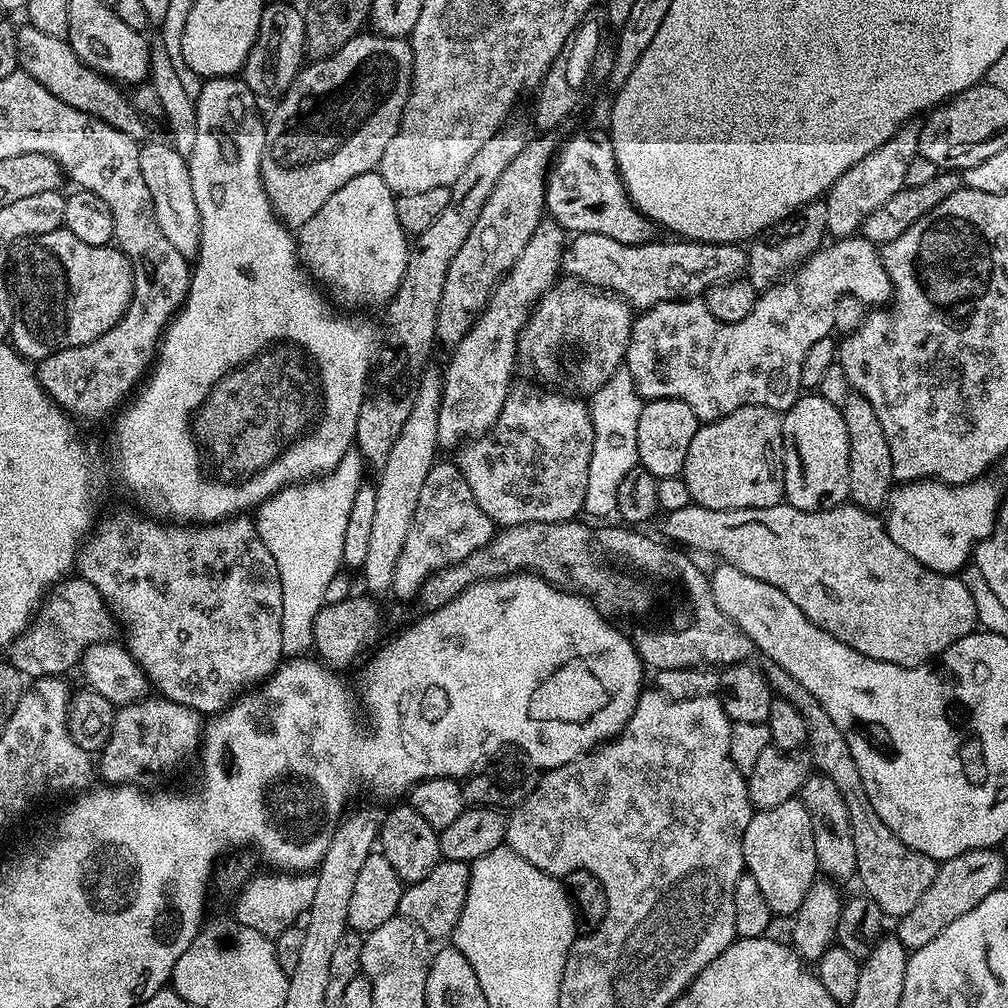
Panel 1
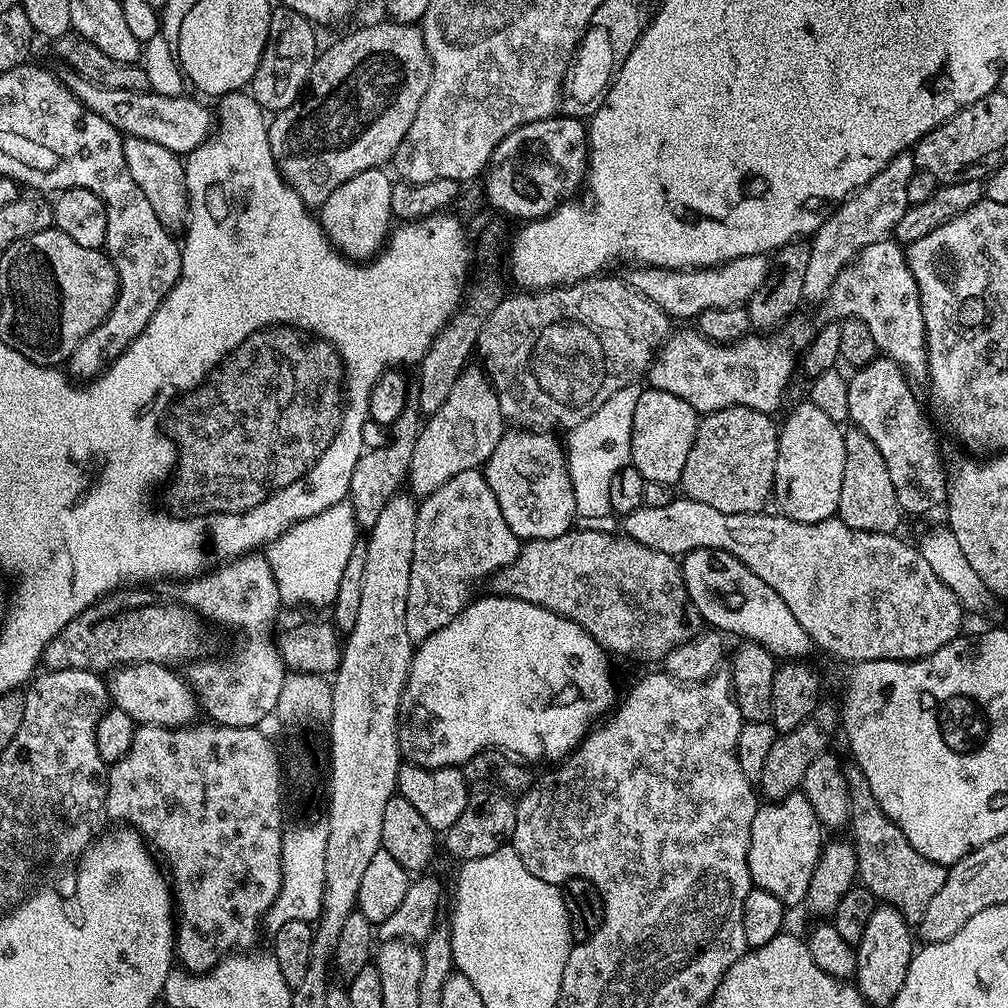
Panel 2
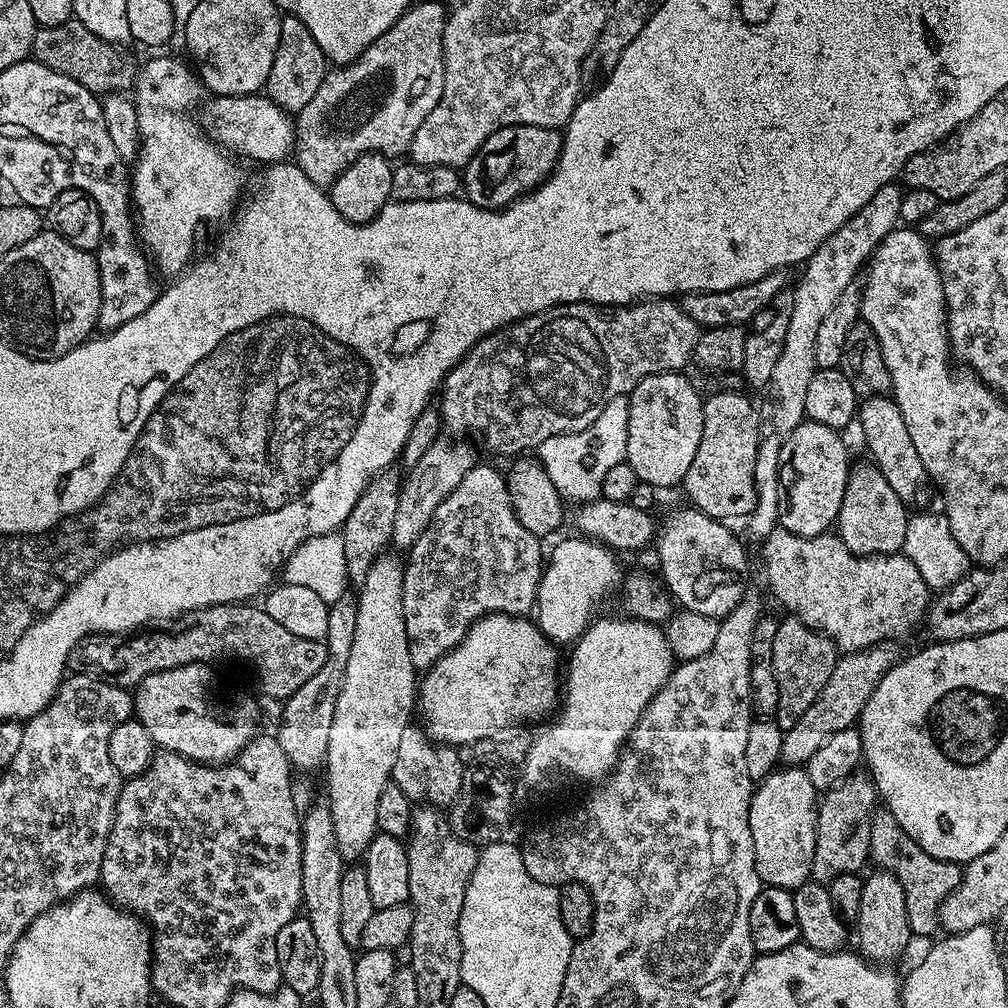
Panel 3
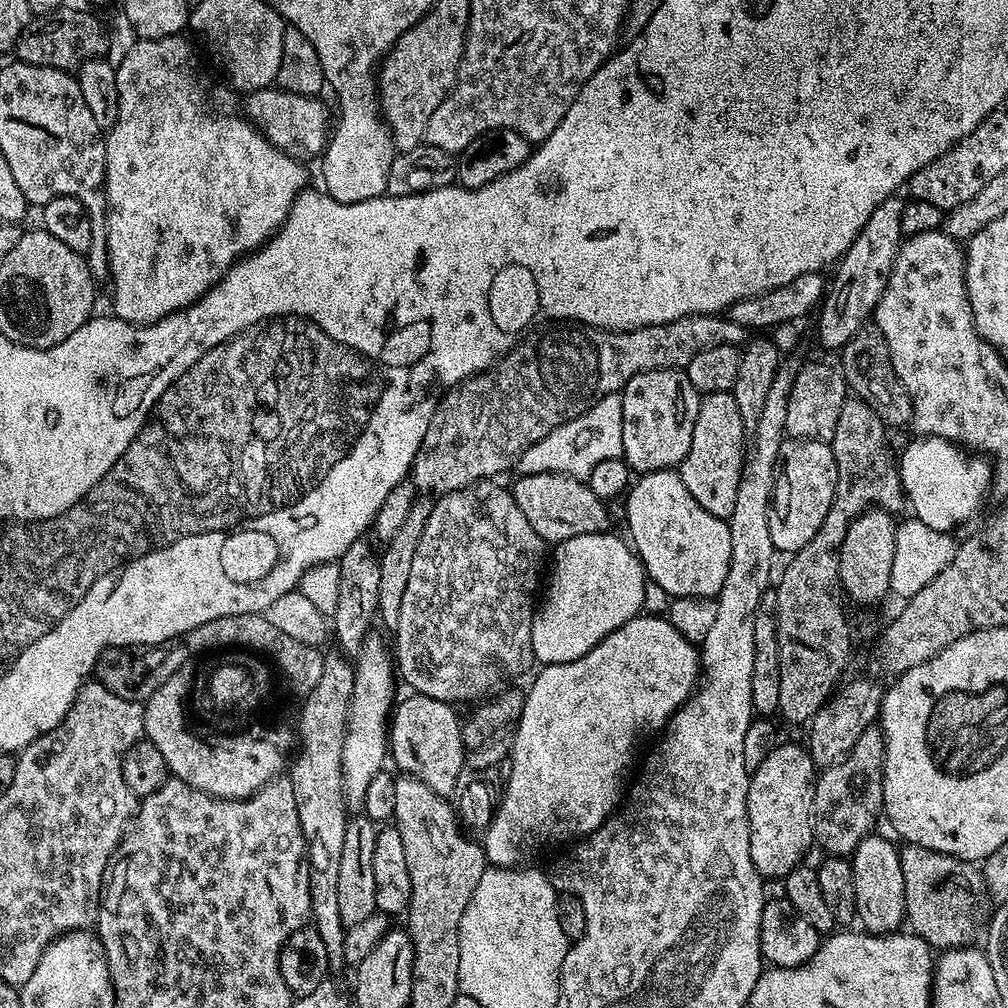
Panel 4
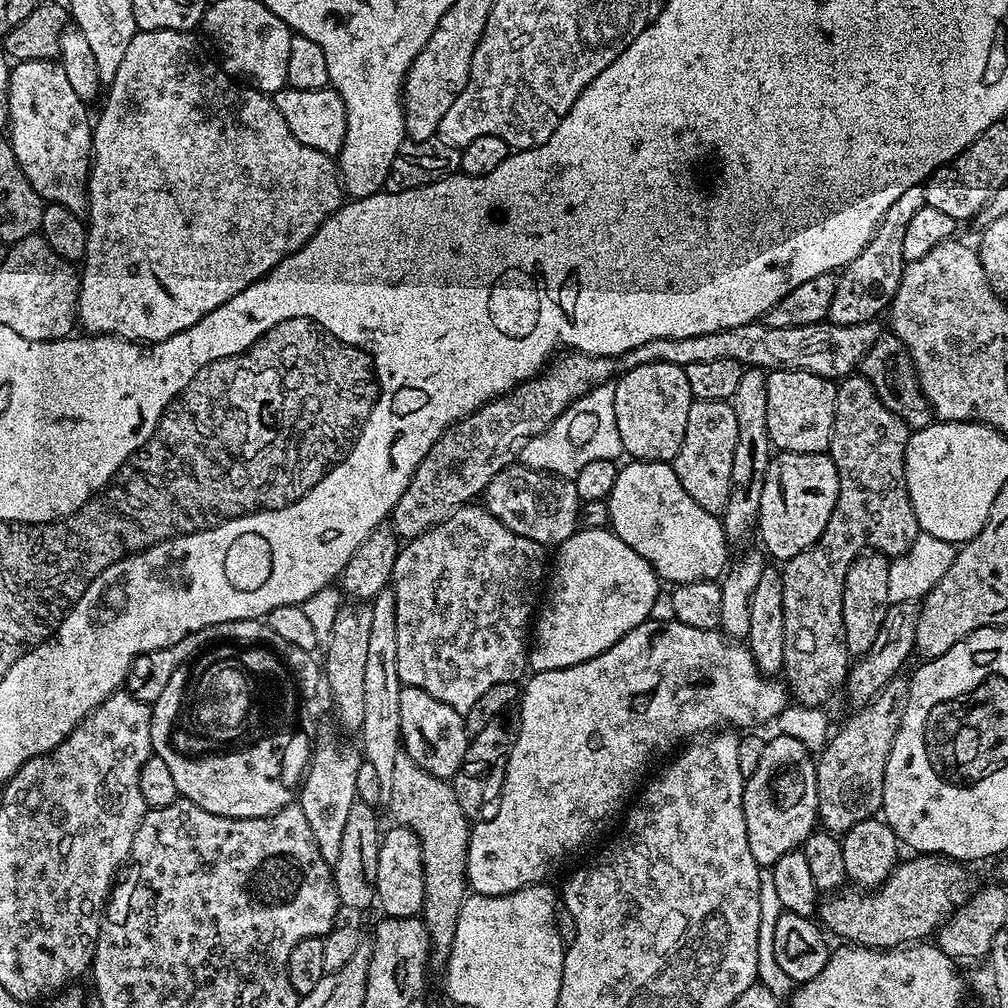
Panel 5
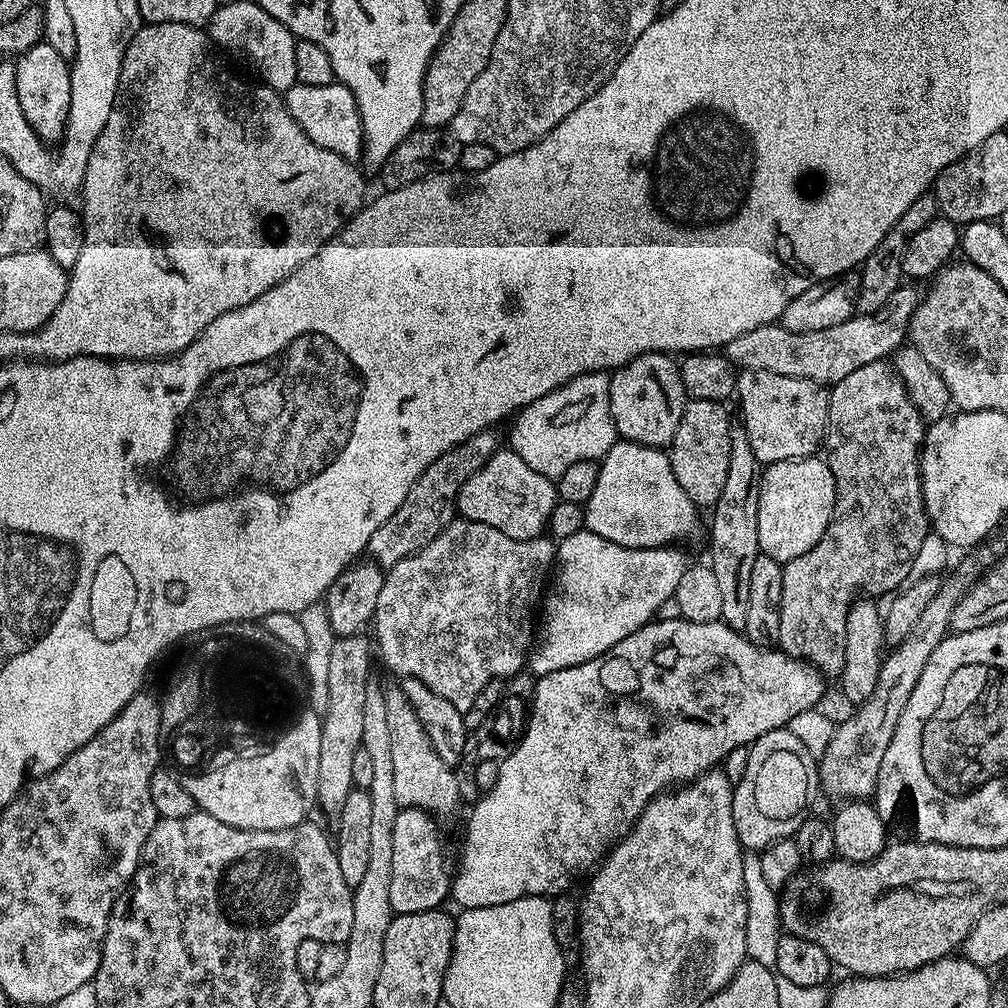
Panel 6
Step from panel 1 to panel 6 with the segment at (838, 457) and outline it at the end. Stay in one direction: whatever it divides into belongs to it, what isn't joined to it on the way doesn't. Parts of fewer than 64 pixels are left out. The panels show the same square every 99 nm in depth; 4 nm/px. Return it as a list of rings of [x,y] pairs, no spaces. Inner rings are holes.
[[[819,455],[803,456],[797,460],[774,462],[763,469],[760,477],[760,493],[758,494],[758,542],[763,555],[774,558],[780,564],[788,564],[798,554],[806,554],[810,546],[826,534],[826,526],[832,517],[836,501],[836,483],[834,474],[830,474],[827,459]]]

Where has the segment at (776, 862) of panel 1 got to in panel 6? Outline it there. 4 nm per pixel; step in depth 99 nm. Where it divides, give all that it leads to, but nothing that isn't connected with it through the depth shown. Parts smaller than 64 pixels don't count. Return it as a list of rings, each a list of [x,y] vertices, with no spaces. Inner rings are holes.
[[[775,728],[774,730],[770,730],[766,734],[762,734],[759,736],[754,743],[750,745],[748,748],[748,761],[746,762],[746,774],[742,774],[742,778],[736,783],[736,785],[732,789],[732,801],[734,802],[734,830],[738,830],[738,838],[740,839],[740,846],[745,850],[763,850],[765,848],[770,847],[774,842],[778,842],[779,840],[787,840],[789,838],[795,837],[796,831],[798,830],[798,826],[802,826],[802,822],[808,819],[810,815],[810,809],[808,807],[812,804],[812,799],[815,798],[816,792],[818,796],[818,789],[820,788],[820,773],[818,771],[818,760],[817,757],[812,756],[810,754],[810,750],[806,750],[806,746],[802,746],[802,742],[798,742],[798,738],[794,738],[794,734],[790,734],[787,728]]]

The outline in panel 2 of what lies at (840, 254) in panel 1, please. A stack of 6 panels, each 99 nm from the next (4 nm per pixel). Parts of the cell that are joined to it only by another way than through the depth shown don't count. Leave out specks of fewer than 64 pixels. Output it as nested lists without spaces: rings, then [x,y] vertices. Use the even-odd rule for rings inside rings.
[[[885,238],[866,245],[855,260],[836,275],[822,307],[825,321],[853,316],[866,322],[866,326],[870,326],[870,334],[874,334],[877,349],[887,359],[904,369],[913,381],[923,381],[927,377],[928,343],[918,286],[908,265],[905,249],[895,239]],[[798,318],[788,320],[775,334],[749,334],[733,344],[715,344],[691,327],[681,328],[684,329],[673,331],[660,345],[652,357],[646,380],[651,387],[678,394],[678,398],[694,406],[697,414],[717,412],[736,404],[775,413],[792,380],[792,371],[795,368],[797,371],[797,352],[807,348],[810,339],[810,328],[808,332],[807,326]]]

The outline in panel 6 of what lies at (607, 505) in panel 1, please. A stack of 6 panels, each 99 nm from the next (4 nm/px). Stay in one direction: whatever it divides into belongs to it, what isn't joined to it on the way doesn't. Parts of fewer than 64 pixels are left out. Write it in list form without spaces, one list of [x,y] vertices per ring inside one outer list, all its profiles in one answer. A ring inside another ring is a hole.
[[[587,372],[581,376],[575,376],[558,390],[538,398],[538,402],[521,408],[515,419],[511,421],[511,424],[513,423],[511,451],[516,452],[518,458],[522,458],[526,466],[530,466],[530,470],[538,470],[538,474],[548,477],[553,482],[559,481],[560,476],[566,474],[566,469],[574,466],[574,462],[599,461],[618,439],[610,414],[611,381],[611,375],[608,372]]]

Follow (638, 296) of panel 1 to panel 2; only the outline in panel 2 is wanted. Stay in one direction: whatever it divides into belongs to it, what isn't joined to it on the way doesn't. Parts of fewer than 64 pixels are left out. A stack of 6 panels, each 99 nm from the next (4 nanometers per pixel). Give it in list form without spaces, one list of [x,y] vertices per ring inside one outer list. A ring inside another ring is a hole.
[[[746,254],[742,258],[716,264],[712,268],[649,268],[633,267],[633,272],[626,276],[628,284],[634,286],[650,302],[657,304],[667,316],[676,322],[691,321],[702,310],[711,308],[738,308],[747,305],[748,299],[766,282],[769,257],[765,254]]]

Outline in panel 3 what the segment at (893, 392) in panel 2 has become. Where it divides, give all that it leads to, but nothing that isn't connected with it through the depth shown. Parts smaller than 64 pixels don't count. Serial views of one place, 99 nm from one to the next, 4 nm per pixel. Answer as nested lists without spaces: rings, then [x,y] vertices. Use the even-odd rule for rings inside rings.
[[[887,395],[867,397],[859,405],[858,408],[858,425],[860,424],[860,432],[864,435],[864,440],[868,443],[868,452],[871,463],[882,474],[882,478],[886,478],[886,482],[890,482],[890,486],[894,490],[894,494],[898,494],[898,498],[902,498],[902,502],[906,506],[912,504],[920,504],[916,506],[924,506],[928,500],[928,492],[924,488],[920,488],[926,484],[926,473],[922,466],[922,458],[918,458],[918,450],[914,450],[914,442],[910,442],[910,434],[906,431],[906,422],[902,422],[902,410],[898,410],[895,399],[889,398]]]

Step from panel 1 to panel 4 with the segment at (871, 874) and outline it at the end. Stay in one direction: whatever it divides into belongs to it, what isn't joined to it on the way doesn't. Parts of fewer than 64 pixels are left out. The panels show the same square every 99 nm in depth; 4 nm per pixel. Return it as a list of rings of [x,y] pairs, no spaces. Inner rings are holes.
[[[909,843],[900,848],[900,861],[907,927],[921,936],[933,950],[971,945],[976,919],[980,916],[980,896],[982,900],[985,895],[981,869],[975,863],[959,860],[957,856],[944,856]]]

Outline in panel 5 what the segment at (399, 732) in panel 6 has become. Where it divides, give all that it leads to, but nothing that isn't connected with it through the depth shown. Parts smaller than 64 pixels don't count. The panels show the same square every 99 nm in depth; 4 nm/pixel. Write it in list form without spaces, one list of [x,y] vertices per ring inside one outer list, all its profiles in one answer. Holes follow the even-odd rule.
[[[401,750],[394,758],[394,778],[386,808],[392,811],[397,825],[408,828],[422,846],[424,871],[424,910],[422,919],[432,939],[430,964],[433,969],[443,969],[454,946],[454,930],[458,930],[458,914],[470,895],[466,874],[470,816],[458,806],[452,784],[434,778],[418,766]]]

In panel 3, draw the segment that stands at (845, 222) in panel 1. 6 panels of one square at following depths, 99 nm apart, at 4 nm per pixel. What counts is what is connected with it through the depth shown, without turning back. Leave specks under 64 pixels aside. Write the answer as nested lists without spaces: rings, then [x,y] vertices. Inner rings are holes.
[[[893,182],[882,186],[882,190],[878,190],[878,194],[874,194],[874,198],[870,198],[870,202],[866,202],[866,206],[862,206],[862,210],[858,210],[858,214],[854,214],[854,218],[850,218],[850,222],[846,222],[838,230],[834,230],[834,234],[830,234],[830,238],[826,238],[826,242],[822,242],[822,246],[818,246],[818,250],[814,250],[810,259],[804,261],[802,265],[804,273],[801,274],[796,288],[794,284],[791,289],[794,310],[790,310],[790,327],[786,330],[786,343],[782,345],[782,354],[774,366],[774,371],[770,373],[770,382],[762,389],[761,396],[764,397],[758,400],[760,441],[758,442],[758,458],[754,458],[756,505],[746,517],[748,532],[752,536],[757,536],[757,538],[769,536],[772,529],[777,527],[780,519],[782,446],[786,446],[786,438],[790,438],[790,434],[794,434],[794,430],[798,430],[798,426],[806,419],[804,415],[806,390],[810,387],[810,378],[814,378],[817,370],[814,342],[818,339],[818,330],[822,326],[822,321],[826,319],[826,314],[830,314],[830,310],[834,310],[834,306],[838,306],[838,297],[842,294],[842,290],[846,290],[846,286],[850,286],[861,275],[862,269],[871,261],[872,253],[880,245],[882,238],[886,238],[886,234],[890,234],[900,224],[903,197],[904,192],[899,183]]]

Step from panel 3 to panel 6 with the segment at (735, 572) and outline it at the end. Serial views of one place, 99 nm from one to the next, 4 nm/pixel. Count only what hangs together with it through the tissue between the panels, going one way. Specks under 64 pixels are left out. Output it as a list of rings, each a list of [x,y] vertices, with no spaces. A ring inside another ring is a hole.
[[[617,439],[599,465],[594,494],[583,505],[587,531],[627,548],[663,548],[691,534],[698,508],[678,486],[667,451]]]

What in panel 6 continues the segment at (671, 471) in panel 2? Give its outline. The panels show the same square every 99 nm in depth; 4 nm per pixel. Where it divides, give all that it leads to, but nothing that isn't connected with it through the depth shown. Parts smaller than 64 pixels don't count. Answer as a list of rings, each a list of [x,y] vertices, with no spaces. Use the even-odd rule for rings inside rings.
[[[647,352],[615,369],[611,378],[610,414],[617,437],[642,446],[667,449],[674,434],[678,434],[682,410],[690,399],[682,386],[679,363],[663,352]]]

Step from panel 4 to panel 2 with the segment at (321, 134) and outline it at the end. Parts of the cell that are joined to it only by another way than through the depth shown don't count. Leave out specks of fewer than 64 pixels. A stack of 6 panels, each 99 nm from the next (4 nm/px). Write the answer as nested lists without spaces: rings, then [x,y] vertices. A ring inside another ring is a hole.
[[[65,71],[62,79],[65,86],[76,95],[98,118],[106,118],[110,126],[114,126],[124,136],[146,138],[146,142],[158,142],[158,146],[166,146],[166,150],[175,152],[184,158],[193,152],[202,141],[208,139],[214,131],[214,112],[204,104],[191,100],[188,94],[166,97],[156,92],[135,92],[126,90],[110,90],[98,86],[78,73]]]

